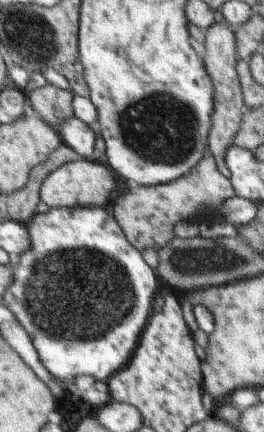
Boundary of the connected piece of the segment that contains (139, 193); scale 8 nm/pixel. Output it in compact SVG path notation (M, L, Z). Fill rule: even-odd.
M208 152L196 165L175 181L160 183L159 185L131 186L123 195L120 195L113 206L109 208L120 229L140 253L144 249L160 250L168 241L174 238L174 225L178 221L192 221L196 223L219 221L218 211L212 215L204 211L204 205L216 209L220 201L236 195L231 182L223 177L217 169L212 155Z

